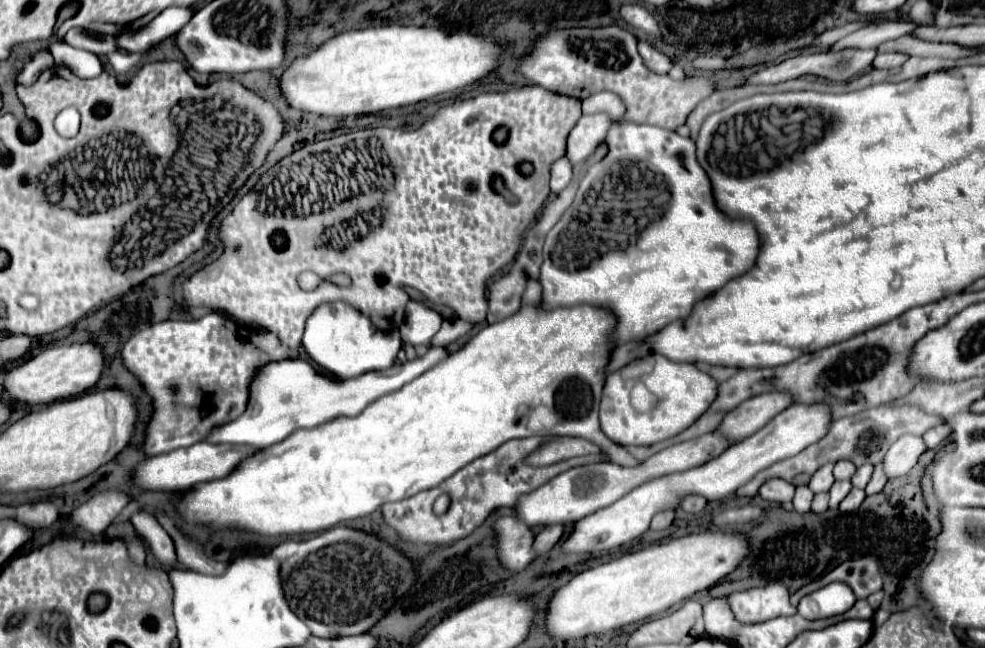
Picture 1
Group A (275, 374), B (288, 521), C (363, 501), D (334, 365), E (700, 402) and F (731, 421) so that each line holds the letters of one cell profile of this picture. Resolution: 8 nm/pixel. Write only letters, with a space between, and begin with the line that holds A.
A
B C
D
E
F

